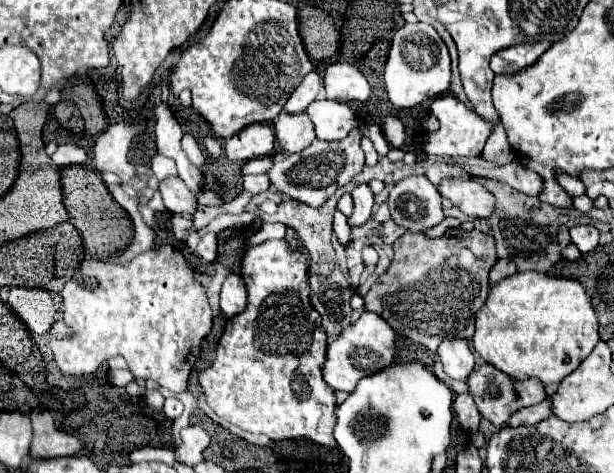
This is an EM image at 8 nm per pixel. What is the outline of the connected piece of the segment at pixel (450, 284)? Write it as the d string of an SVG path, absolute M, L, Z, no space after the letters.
M449 229L441 237L427 237L423 233L407 231L393 243L395 257L385 275L381 275L365 297L365 309L383 317L397 333L425 345L431 353L445 339L471 339L475 331L475 315L485 303L489 291L489 271L497 261L493 237L477 229Z

